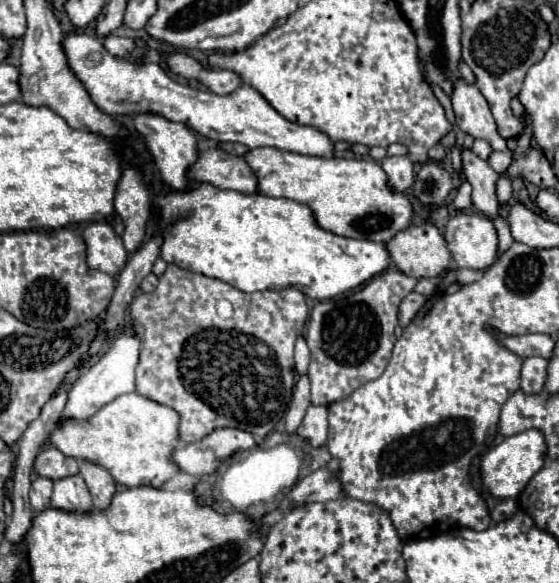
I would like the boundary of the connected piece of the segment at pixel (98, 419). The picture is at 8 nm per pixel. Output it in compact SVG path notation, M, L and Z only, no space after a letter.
M126 393L104 405L88 421L66 421L56 431L52 431L50 443L64 455L102 465L110 471L118 485L150 485L160 489L170 477L180 471L172 461L172 453L180 445L178 425L180 415L172 407L160 405L138 393Z

